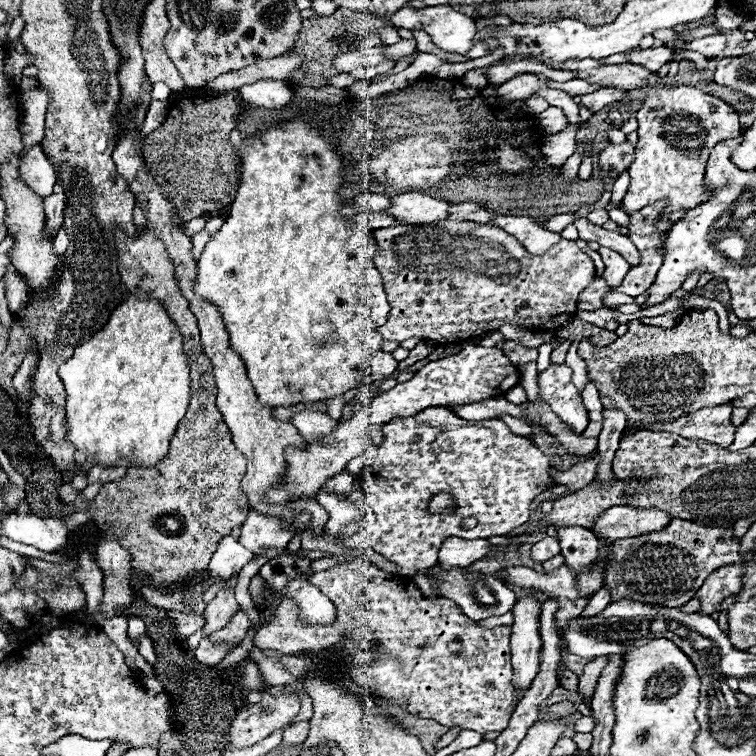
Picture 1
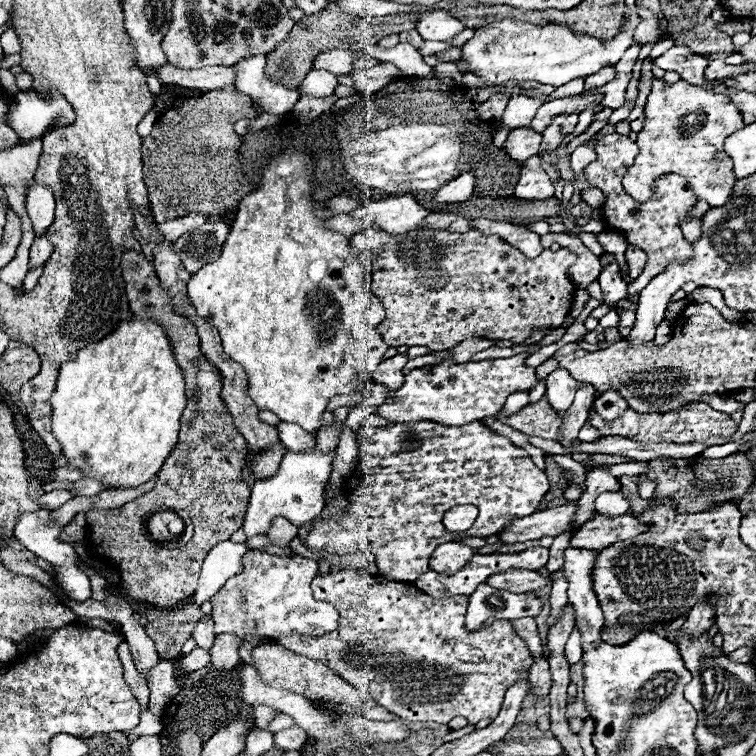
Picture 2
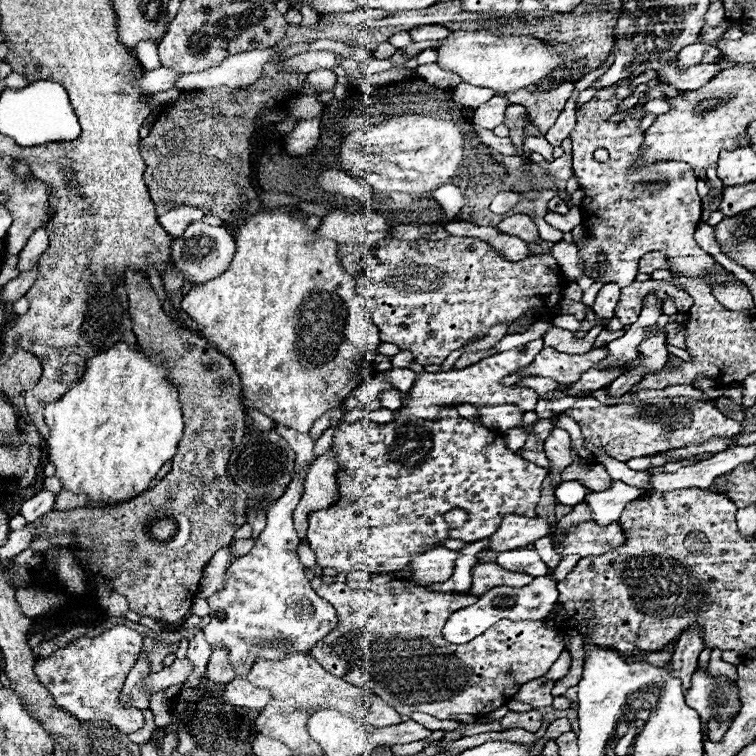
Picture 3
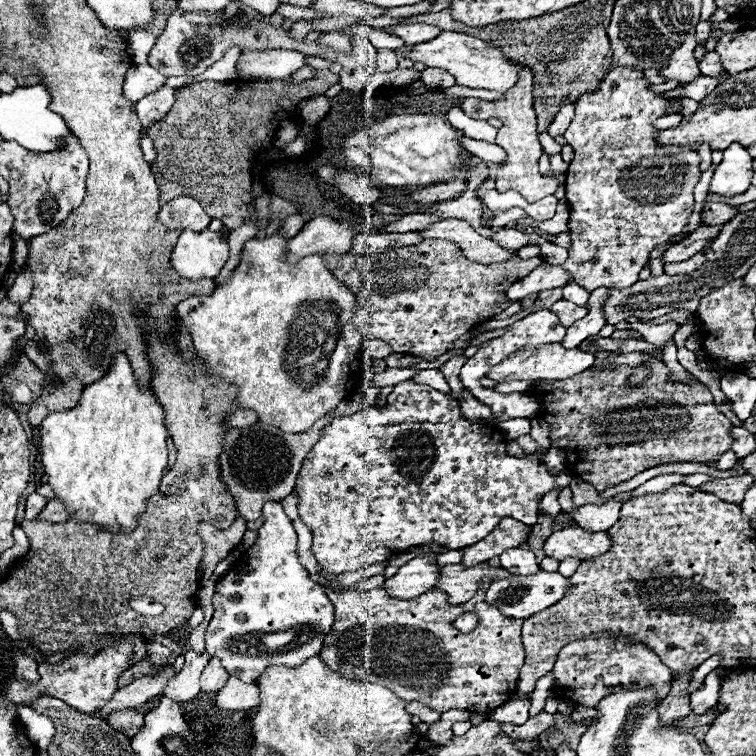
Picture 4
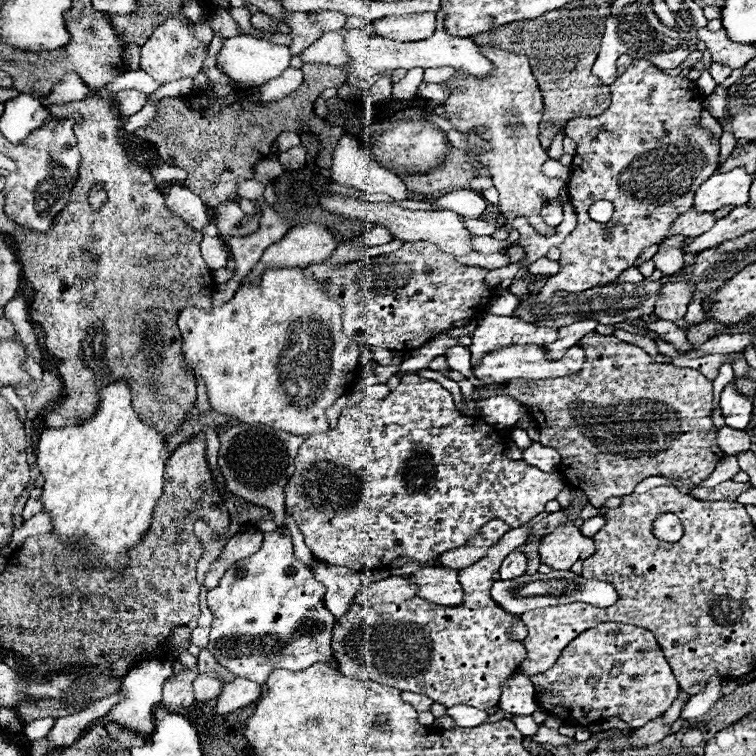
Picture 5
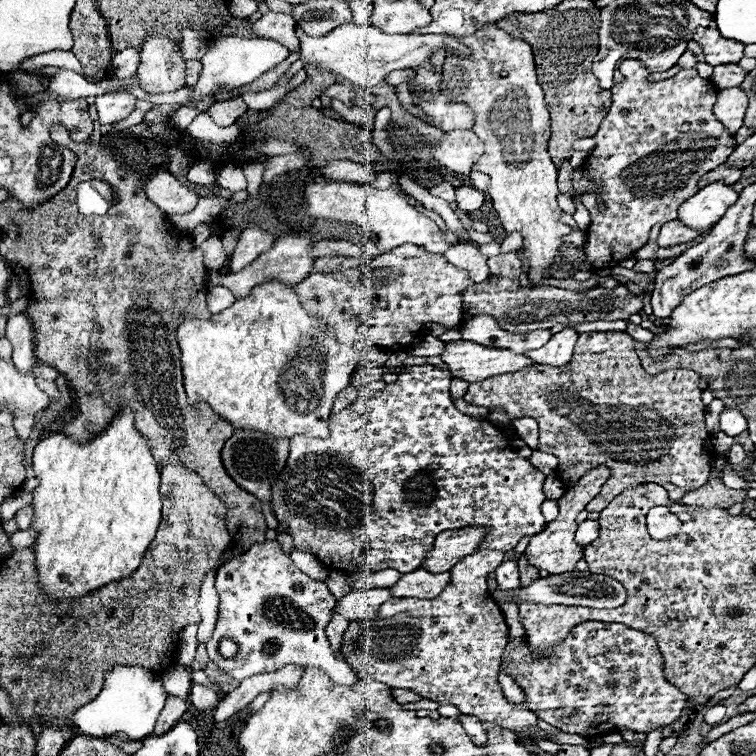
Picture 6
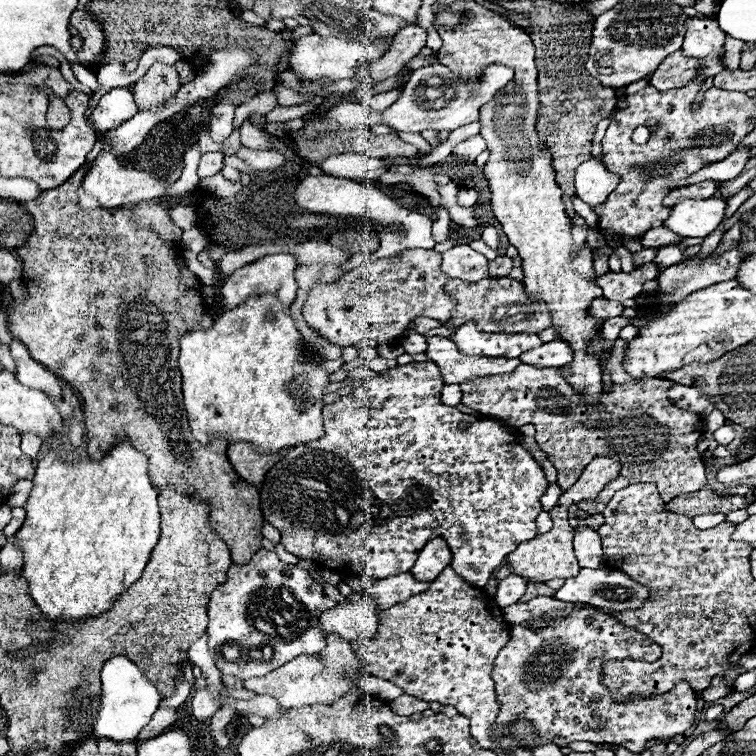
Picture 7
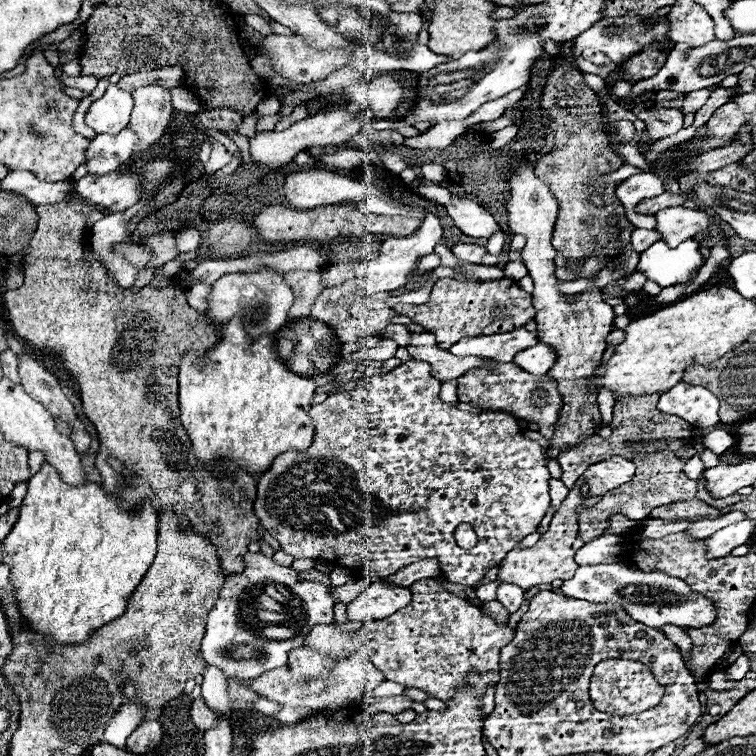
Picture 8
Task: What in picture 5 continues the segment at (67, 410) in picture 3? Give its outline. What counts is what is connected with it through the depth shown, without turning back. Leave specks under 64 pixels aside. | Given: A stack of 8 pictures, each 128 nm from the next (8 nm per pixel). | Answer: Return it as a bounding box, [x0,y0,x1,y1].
[36,384,166,570]

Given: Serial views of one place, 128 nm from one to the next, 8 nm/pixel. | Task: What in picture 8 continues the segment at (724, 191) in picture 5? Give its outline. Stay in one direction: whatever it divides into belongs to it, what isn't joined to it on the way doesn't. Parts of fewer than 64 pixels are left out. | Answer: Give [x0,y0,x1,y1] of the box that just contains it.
[654,206,712,246]

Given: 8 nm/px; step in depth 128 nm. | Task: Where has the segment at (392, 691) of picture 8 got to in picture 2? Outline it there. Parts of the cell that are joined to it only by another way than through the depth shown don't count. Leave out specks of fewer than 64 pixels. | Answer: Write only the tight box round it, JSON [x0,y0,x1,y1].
[212,422,338,644]

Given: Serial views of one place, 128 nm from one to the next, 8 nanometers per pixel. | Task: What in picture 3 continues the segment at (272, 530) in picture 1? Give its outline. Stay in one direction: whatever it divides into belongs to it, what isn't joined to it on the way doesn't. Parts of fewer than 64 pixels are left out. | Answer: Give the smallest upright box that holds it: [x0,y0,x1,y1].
[400,338,544,418]

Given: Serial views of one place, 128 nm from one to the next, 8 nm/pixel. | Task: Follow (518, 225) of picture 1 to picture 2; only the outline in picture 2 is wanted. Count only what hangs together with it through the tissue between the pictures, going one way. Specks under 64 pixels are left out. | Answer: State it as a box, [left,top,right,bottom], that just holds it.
[470,218,544,258]

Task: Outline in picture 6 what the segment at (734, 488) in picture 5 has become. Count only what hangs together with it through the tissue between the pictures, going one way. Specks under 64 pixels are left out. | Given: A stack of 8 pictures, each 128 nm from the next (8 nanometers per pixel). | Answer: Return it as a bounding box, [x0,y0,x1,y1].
[680,455,746,508]

